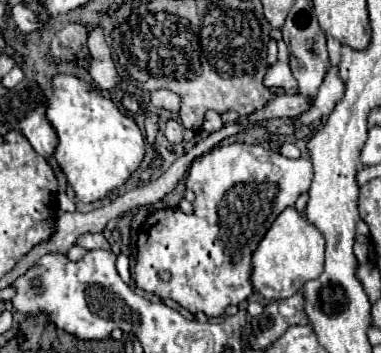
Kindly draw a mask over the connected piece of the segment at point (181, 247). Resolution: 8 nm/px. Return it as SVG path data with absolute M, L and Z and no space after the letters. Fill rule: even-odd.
M231 143L213 147L203 157L197 157L187 175L187 189L195 193L193 215L185 215L179 209L159 209L147 217L139 229L137 239L137 263L135 283L137 287L155 293L157 297L173 299L191 313L205 313L207 317L219 317L227 307L239 305L253 293L251 283L251 257L265 237L277 215L295 205L297 197L311 185L311 161L309 159L287 159L263 145ZM159 269L171 273L171 281L163 283L157 277Z

